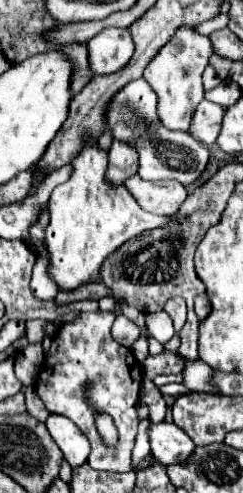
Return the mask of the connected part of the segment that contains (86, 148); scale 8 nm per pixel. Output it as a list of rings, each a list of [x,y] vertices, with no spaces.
[[[89,135],[81,137],[81,151],[73,157],[71,167],[73,173],[69,181],[57,185],[49,199],[49,227],[45,229],[47,251],[51,257],[49,273],[53,281],[63,289],[75,289],[81,283],[95,281],[99,277],[99,269],[103,259],[113,253],[119,245],[129,241],[131,237],[141,235],[145,229],[157,229],[173,223],[173,215],[151,215],[139,209],[133,195],[127,187],[113,185],[105,179],[107,171],[107,151],[103,151],[97,139]]]

